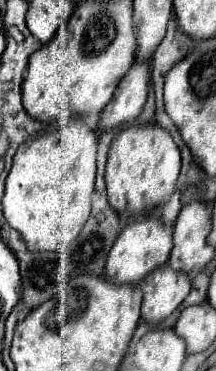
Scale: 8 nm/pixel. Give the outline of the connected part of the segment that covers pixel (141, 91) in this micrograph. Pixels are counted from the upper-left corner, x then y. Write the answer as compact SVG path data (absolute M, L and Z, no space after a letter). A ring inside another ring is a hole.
M134 60L128 74L118 84L112 100L106 104L100 116L100 130L112 130L124 122L136 120L148 98L150 62Z

